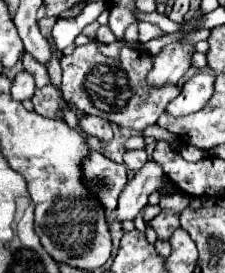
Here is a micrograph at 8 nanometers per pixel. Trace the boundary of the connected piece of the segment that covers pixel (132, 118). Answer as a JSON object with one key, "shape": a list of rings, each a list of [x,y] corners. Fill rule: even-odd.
{"shape":[[[92,40],[84,46],[76,46],[70,56],[62,56],[60,64],[64,70],[62,90],[70,106],[78,108],[84,114],[102,116],[122,128],[132,128],[138,132],[146,126],[156,124],[158,116],[166,110],[166,104],[180,92],[176,86],[152,90],[146,88],[144,80],[148,70],[152,68],[152,56],[148,56],[140,48],[122,46],[118,58],[108,58],[98,50],[98,44]]]}

